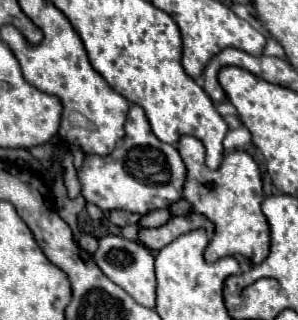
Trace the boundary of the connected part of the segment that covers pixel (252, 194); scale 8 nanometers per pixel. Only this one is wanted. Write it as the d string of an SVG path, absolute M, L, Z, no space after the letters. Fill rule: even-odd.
M183 135L177 149L187 167L187 177L183 183L183 197L191 203L191 211L207 217L215 225L211 243L205 249L207 263L213 263L221 257L247 257L251 263L261 263L269 253L269 225L261 213L263 189L259 167L251 155L243 151L233 151L225 155L219 169L211 171L205 165L205 149L199 139Z

